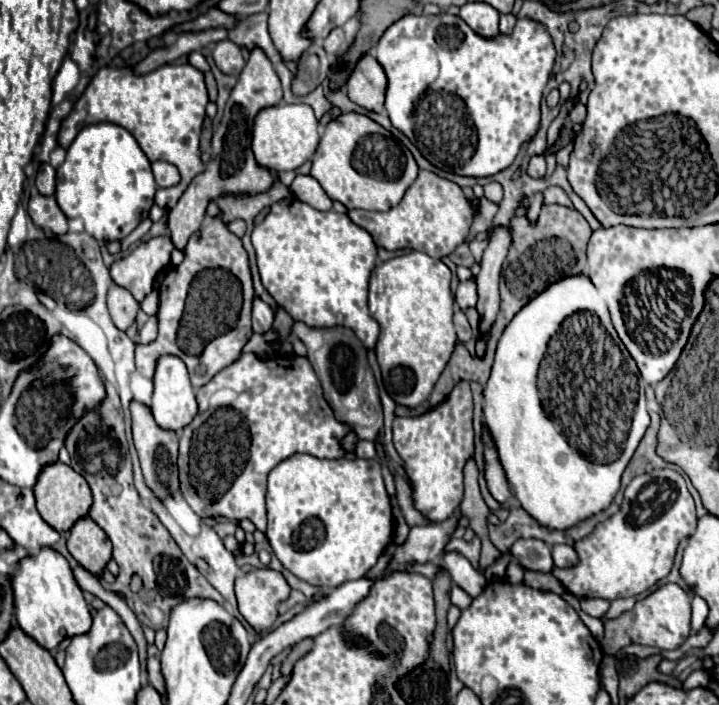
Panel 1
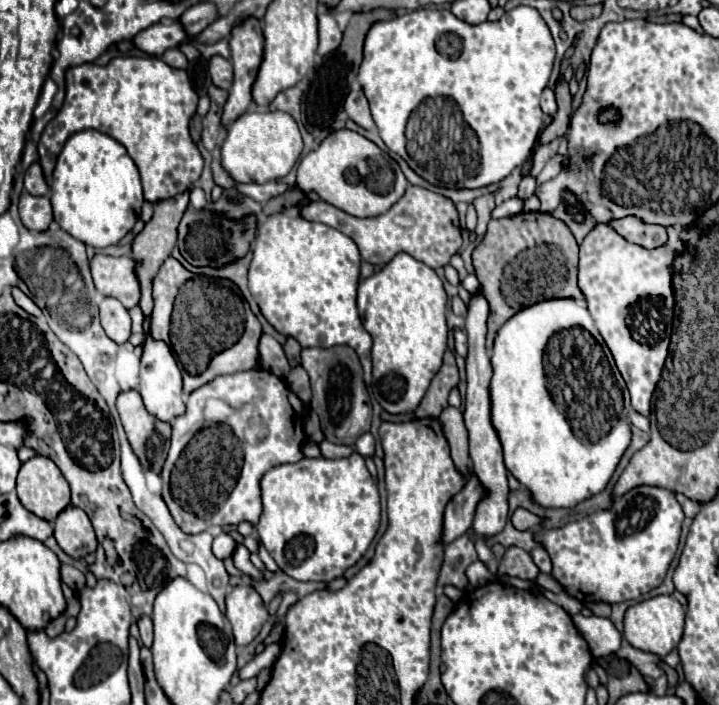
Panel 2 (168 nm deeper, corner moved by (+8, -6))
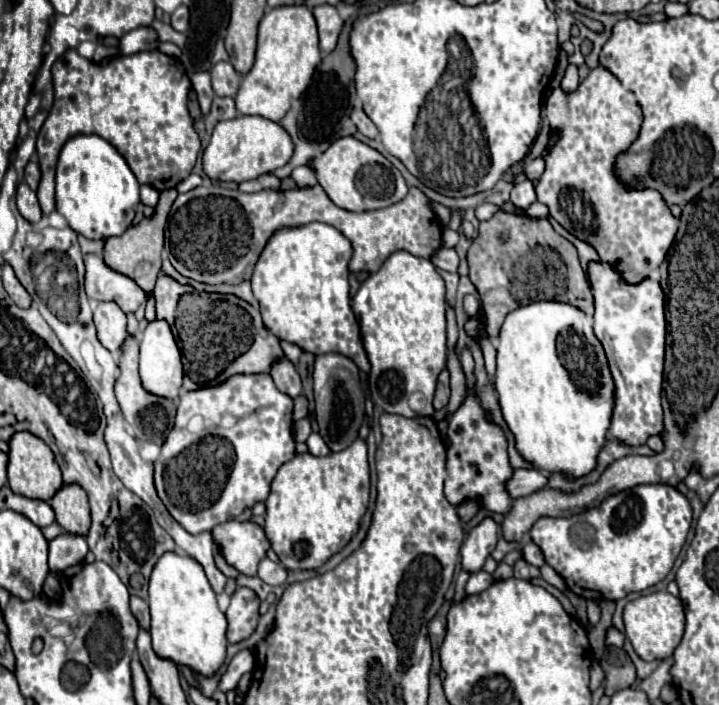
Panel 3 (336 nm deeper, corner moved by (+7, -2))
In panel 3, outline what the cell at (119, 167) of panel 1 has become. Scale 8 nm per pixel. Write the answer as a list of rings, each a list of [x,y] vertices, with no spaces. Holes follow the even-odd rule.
[[[78,134],[62,146],[56,164],[56,210],[74,232],[90,240],[124,234],[136,216],[140,202],[138,188],[140,184],[128,162],[108,140],[96,134]]]

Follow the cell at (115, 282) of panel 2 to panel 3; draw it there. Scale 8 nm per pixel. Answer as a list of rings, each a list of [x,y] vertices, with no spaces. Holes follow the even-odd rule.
[[[86,254],[84,264],[86,264],[84,286],[86,286],[88,298],[112,300],[126,314],[136,312],[138,306],[146,302],[144,290],[140,290],[140,286],[132,278],[106,266],[102,254]]]

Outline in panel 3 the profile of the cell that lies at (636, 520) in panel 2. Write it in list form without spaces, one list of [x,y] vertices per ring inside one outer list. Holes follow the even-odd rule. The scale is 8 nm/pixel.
[[[644,484],[618,492],[606,498],[598,508],[570,518],[540,518],[530,538],[544,552],[546,562],[566,580],[568,588],[586,600],[620,600],[630,592],[642,592],[668,576],[680,554],[688,528],[692,522],[692,508],[688,498],[668,484]]]

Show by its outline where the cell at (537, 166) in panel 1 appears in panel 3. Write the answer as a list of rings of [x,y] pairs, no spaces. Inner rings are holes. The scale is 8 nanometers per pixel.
[[[532,180],[518,182],[518,184],[512,188],[510,200],[512,200],[514,206],[526,210],[526,208],[536,200],[536,192],[534,192],[534,184],[532,184]]]

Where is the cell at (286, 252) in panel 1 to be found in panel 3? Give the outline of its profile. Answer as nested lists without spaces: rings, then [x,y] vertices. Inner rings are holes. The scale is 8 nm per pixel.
[[[310,222],[276,230],[266,242],[252,274],[252,292],[260,302],[266,328],[312,354],[340,352],[352,358],[368,376],[370,362],[364,350],[360,324],[350,306],[350,240],[330,224]]]

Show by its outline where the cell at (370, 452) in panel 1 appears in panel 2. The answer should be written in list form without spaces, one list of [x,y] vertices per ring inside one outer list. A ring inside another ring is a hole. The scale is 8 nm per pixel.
[[[323,440],[319,444],[319,448],[321,448],[323,458],[343,458],[343,456],[349,456],[353,452],[353,448],[349,448],[349,446],[337,446],[337,444],[331,444],[327,440]]]

